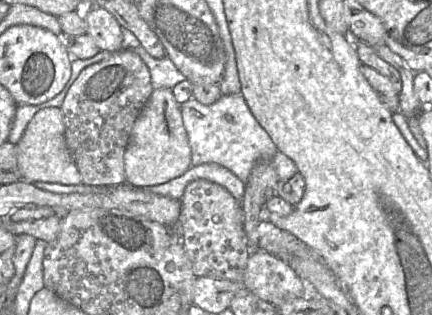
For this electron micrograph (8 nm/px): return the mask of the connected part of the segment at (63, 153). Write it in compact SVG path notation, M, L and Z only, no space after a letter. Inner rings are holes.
M47 107L39 110L28 123L16 148L21 180L29 183L52 182L63 185L82 183L79 170L66 145L65 125L60 108Z

